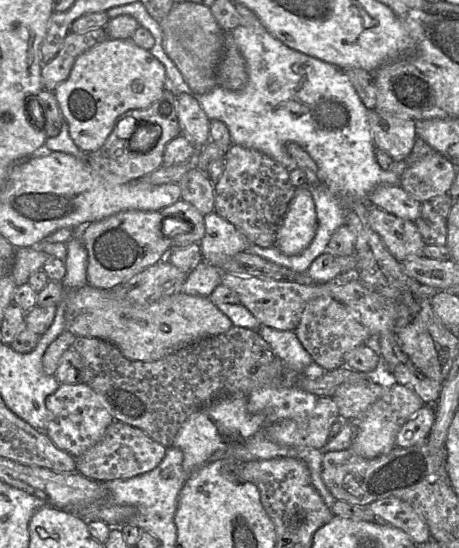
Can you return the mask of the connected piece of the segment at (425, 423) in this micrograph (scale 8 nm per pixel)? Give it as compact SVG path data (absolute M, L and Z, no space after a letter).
M434 405L422 407L401 427L396 436L396 445L411 447L424 444L435 422L435 417Z

